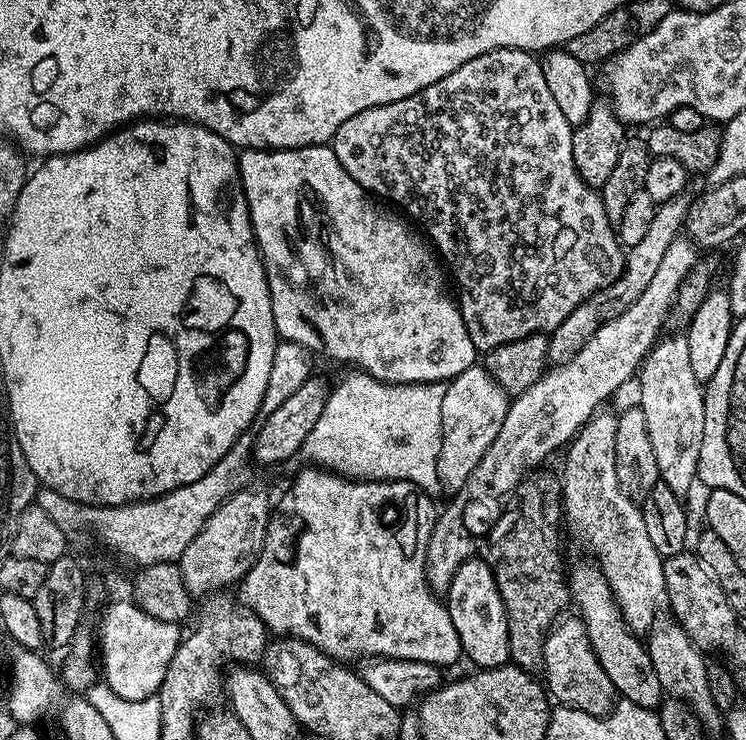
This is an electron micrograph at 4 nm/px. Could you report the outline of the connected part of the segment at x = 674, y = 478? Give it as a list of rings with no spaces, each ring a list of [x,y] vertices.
[[[676,334],[673,340],[660,340],[649,347],[638,372],[640,400],[638,407],[644,412],[646,430],[650,434],[650,446],[654,446],[654,458],[658,462],[660,480],[678,497],[687,497],[696,470],[701,467],[700,446],[704,433],[705,389],[702,381],[694,378],[690,370],[690,346],[687,335]]]

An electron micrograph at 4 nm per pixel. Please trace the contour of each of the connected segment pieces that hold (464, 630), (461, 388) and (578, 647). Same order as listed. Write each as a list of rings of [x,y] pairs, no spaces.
[[[469,558],[462,562],[453,576],[453,582],[446,593],[450,622],[458,630],[460,646],[465,657],[469,656],[477,669],[502,667],[509,663],[508,618],[495,582],[493,565],[484,560]]]
[[[482,364],[468,367],[449,381],[441,408],[441,448],[437,458],[439,491],[446,496],[455,495],[467,485],[468,476],[476,468],[498,436],[510,405],[504,388],[489,374]]]
[[[580,618],[568,620],[565,624],[561,624],[561,622],[557,623],[548,633],[543,649],[542,673],[543,672],[543,683],[546,685],[547,691],[550,693],[553,701],[559,702],[561,705],[568,705],[571,708],[577,708],[578,710],[585,711],[586,714],[594,716],[606,716],[613,710],[614,689],[612,683],[610,682],[610,678],[606,678],[606,674],[598,662],[598,658],[592,651],[587,630],[583,620]]]

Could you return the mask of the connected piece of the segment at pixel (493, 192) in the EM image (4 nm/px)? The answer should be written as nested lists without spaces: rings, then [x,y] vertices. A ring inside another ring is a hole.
[[[496,48],[458,66],[458,70],[446,74],[446,78],[426,86],[412,96],[402,98],[393,104],[367,108],[354,114],[354,118],[346,118],[346,122],[342,122],[342,126],[338,126],[338,130],[332,136],[330,146],[338,162],[342,162],[348,176],[354,178],[358,186],[365,188],[373,197],[385,196],[386,199],[401,204],[413,216],[411,217],[413,221],[420,220],[419,227],[426,233],[427,239],[450,269],[451,279],[453,276],[460,283],[458,303],[462,322],[466,322],[466,330],[470,334],[470,342],[474,342],[477,353],[487,354],[498,346],[526,339],[536,332],[551,334],[562,322],[566,322],[566,318],[570,318],[574,310],[578,310],[582,302],[586,302],[586,298],[590,298],[596,292],[604,292],[612,286],[625,269],[625,253],[622,251],[613,224],[608,220],[601,193],[585,184],[574,166],[573,131],[573,125],[568,124],[562,110],[558,110],[558,102],[554,102],[554,94],[550,94],[546,86],[541,61],[523,48]]]

